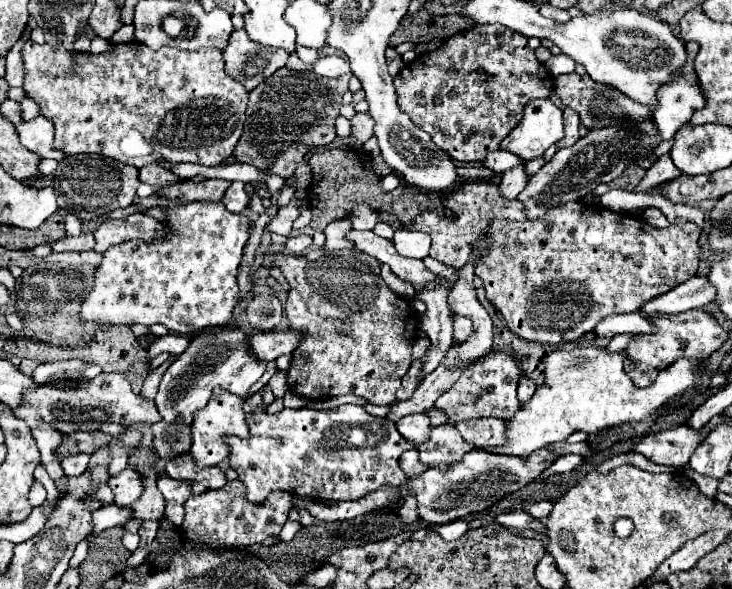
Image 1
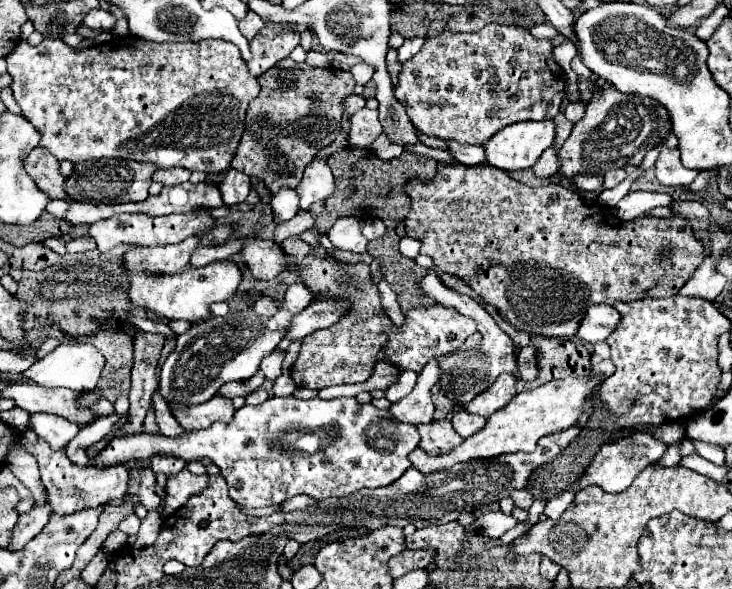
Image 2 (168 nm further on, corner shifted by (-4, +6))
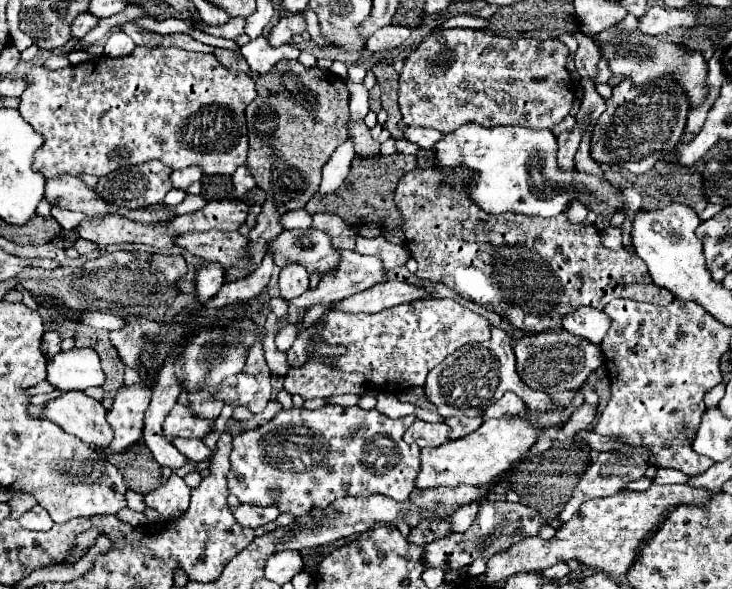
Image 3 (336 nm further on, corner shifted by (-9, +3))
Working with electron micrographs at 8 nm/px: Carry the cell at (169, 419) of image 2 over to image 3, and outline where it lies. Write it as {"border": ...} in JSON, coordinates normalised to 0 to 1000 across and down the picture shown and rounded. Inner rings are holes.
{"border":[[[239,745],[236,756],[258,779],[258,783],[286,783],[288,779],[288,762],[275,749],[275,745]]]}

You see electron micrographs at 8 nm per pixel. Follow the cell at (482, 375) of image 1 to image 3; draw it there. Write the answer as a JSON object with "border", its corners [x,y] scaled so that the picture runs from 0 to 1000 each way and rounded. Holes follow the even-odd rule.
{"border":[[[690,667],[682,681],[676,681],[673,688],[668,688],[665,698],[660,701],[663,711],[668,711],[668,708],[682,711],[682,708],[687,708],[687,705],[693,705],[693,708],[720,705],[720,694],[717,694],[714,681],[709,681],[709,674],[706,674],[704,667]]]}

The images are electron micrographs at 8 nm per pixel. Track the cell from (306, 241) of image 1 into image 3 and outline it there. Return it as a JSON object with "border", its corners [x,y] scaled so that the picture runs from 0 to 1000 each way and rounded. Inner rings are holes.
{"border":[[[392,450],[381,467],[381,491],[389,511],[411,504],[422,491],[422,463],[411,450]]]}

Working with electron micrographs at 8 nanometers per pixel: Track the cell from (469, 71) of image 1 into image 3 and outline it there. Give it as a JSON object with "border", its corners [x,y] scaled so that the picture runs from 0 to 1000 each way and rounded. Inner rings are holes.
{"border":[[[605,49],[589,56],[556,100],[545,127],[545,185],[553,212],[589,216],[616,226],[649,205],[654,212],[712,212],[753,219],[777,195],[786,168],[786,144],[775,121],[777,83],[764,66],[698,66],[654,49]]]}

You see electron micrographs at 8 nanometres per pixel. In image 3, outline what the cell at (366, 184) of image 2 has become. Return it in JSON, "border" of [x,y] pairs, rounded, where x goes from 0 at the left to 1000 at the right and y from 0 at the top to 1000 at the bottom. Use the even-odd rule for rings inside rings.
{"border":[[[540,260],[540,263],[531,263],[531,267],[523,267],[523,263],[485,267],[482,277],[480,277],[480,290],[477,290],[471,311],[466,314],[466,321],[452,328],[452,331],[430,331],[430,334],[425,334],[417,355],[422,362],[436,362],[436,358],[460,362],[471,379],[477,379],[482,385],[493,385],[493,382],[501,382],[501,379],[510,375],[518,385],[548,389],[551,372],[548,372],[545,355],[542,355],[542,348],[537,341],[537,328],[540,328],[542,307],[567,284],[570,284],[567,263]]]}

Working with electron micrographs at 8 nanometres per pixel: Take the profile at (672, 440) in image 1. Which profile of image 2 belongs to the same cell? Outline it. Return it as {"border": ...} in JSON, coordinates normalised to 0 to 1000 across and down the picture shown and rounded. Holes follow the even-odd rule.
{"border":[[[869,733],[858,744],[850,744],[844,750],[836,750],[836,754],[825,754],[820,761],[820,767],[811,774],[809,788],[803,791],[801,798],[801,808],[795,812],[795,822],[792,829],[801,829],[806,822],[814,822],[814,825],[822,825],[828,835],[852,835],[863,815],[891,784],[902,781],[907,774],[907,767],[913,764],[913,754],[907,754],[904,747],[893,744],[891,733]]]}

